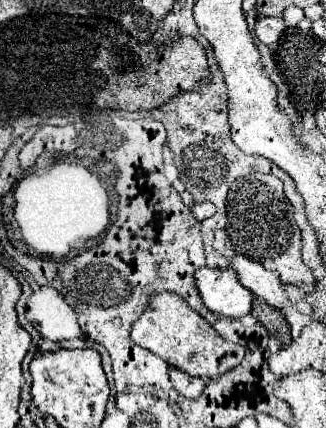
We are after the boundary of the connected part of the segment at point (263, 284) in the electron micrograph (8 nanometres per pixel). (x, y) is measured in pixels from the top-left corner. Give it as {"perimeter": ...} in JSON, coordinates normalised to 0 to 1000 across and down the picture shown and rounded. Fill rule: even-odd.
{"perimeter":[[[721,593],[702,603],[702,626],[721,631],[733,659],[770,678],[788,696],[813,701],[819,710],[862,720],[868,706],[880,701],[868,664],[856,659],[856,645],[807,621],[794,621],[776,607],[758,607],[739,593]]]}

